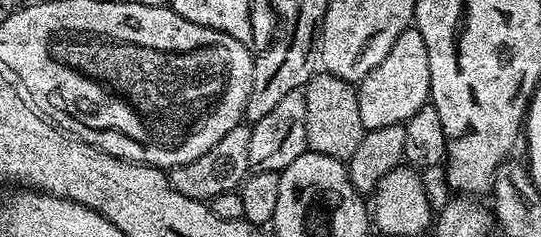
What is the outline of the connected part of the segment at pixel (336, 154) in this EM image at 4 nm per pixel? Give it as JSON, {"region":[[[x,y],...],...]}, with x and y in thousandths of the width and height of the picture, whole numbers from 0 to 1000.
{"region":[[[601,300],[582,304],[562,367],[566,418],[566,603],[571,641],[606,654],[634,688],[645,684],[665,620],[671,536],[660,371],[649,346]]]}

